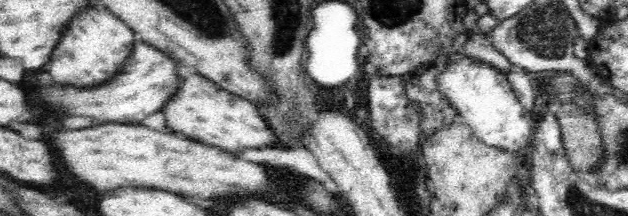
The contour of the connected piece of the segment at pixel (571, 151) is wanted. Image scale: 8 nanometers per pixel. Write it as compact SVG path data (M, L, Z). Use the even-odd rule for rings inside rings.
M559 103L557 114L566 157L575 171L591 173L605 158L605 141L596 122L585 108L575 103Z

